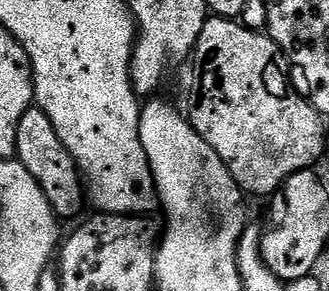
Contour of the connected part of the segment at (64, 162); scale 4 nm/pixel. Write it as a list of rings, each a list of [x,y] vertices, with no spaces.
[[[30,108],[23,116],[23,120],[19,120],[17,125],[17,152],[16,161],[23,164],[23,168],[27,168],[27,172],[31,172],[31,176],[35,176],[35,184],[39,184],[39,188],[43,192],[43,196],[47,196],[47,204],[51,204],[53,213],[58,219],[73,218],[81,210],[81,205],[86,204],[87,198],[83,193],[83,178],[77,168],[76,160],[71,156],[71,152],[67,152],[67,148],[63,144],[63,140],[59,140],[59,132],[55,132],[55,124],[51,124],[51,120],[47,120],[47,116],[43,111]]]

